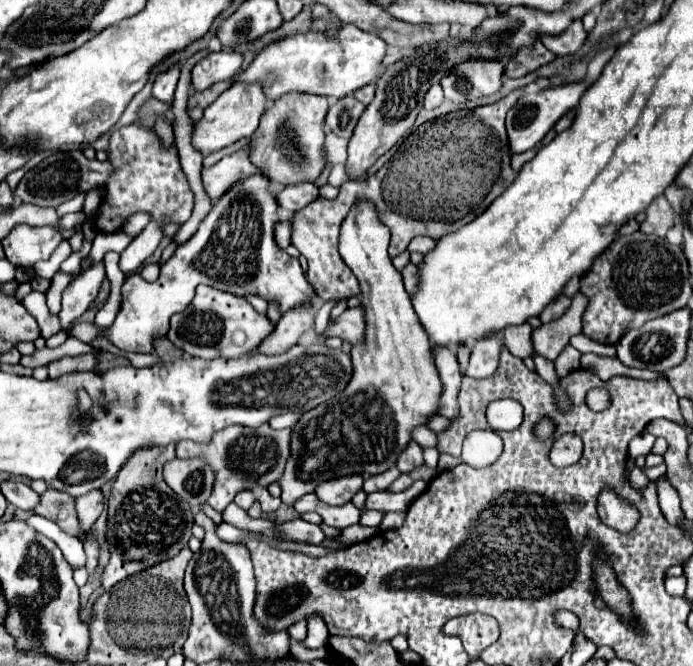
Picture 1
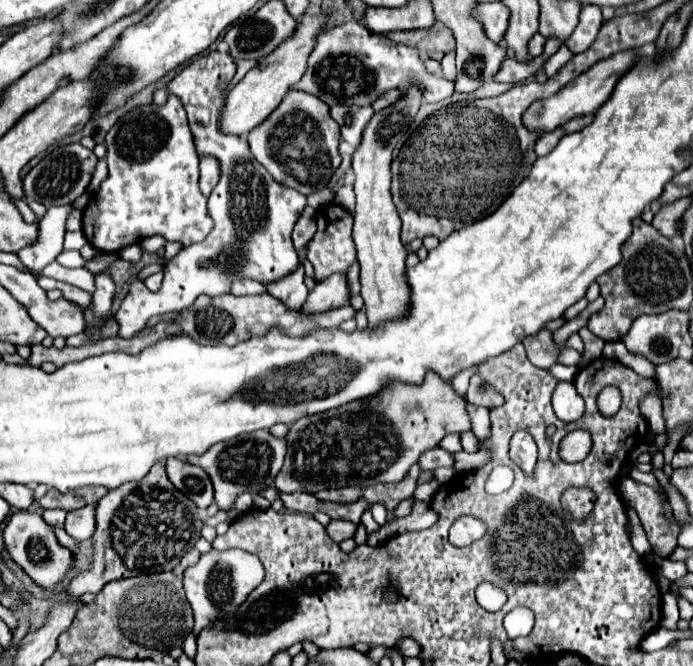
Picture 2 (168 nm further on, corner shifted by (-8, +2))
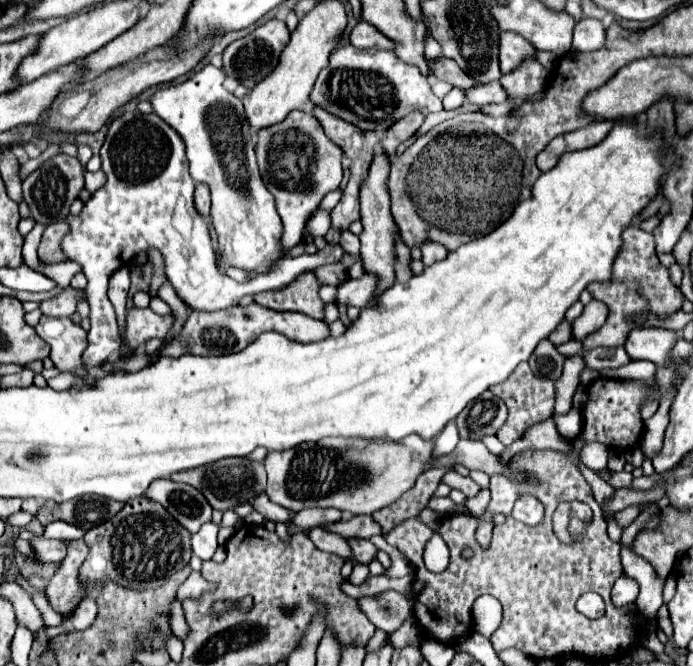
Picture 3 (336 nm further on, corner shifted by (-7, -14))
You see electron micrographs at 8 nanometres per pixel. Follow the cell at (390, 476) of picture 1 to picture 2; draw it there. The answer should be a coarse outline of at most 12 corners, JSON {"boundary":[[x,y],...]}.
{"boundary":[[414,464],[401,484],[365,488],[369,504],[383,504],[393,516],[397,504],[411,498],[421,468]]}

